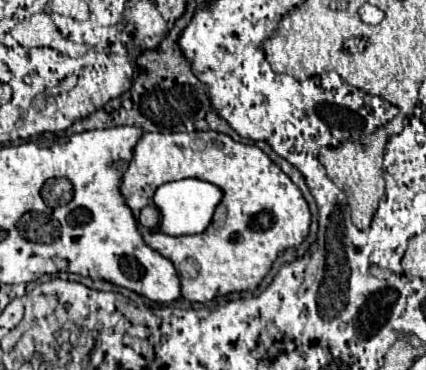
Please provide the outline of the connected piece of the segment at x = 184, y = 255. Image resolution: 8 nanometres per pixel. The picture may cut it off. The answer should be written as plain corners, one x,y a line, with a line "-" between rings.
215,131
143,133
121,177
119,191
137,219
139,211
153,203
157,187
177,179
209,181
223,191
223,199
203,233
171,237
139,225
143,241
175,265
185,301
207,303
233,291
255,289
277,253
299,245
307,235
311,223
307,201
299,187
257,145
243,145

